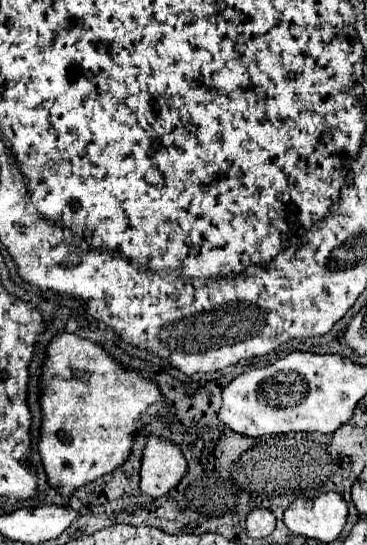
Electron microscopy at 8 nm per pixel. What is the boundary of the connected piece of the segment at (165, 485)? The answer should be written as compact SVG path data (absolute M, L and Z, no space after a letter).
M149 435L143 447L139 485L151 497L167 495L185 475L187 461L181 449L163 437Z

